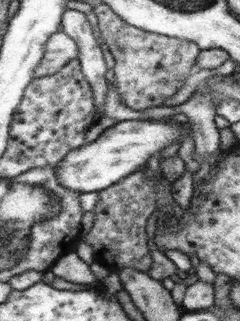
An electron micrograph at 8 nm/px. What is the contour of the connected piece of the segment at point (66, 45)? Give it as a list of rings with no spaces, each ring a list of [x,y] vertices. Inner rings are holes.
[[[63,31],[53,33],[47,40],[43,60],[35,69],[35,77],[45,77],[59,72],[69,61],[77,59],[78,44]]]

